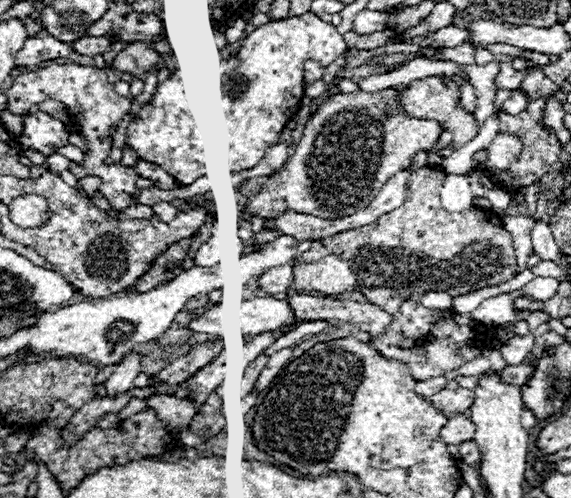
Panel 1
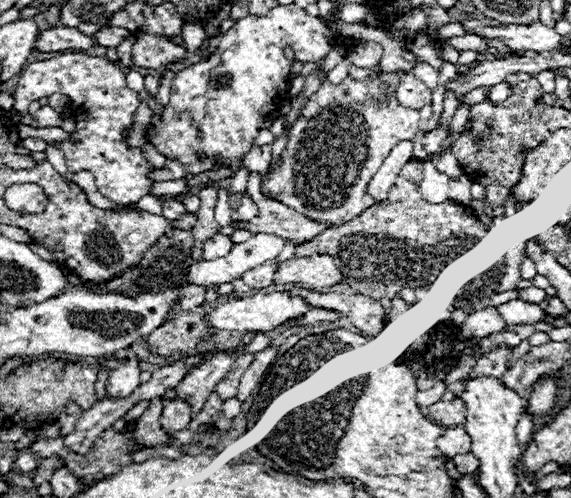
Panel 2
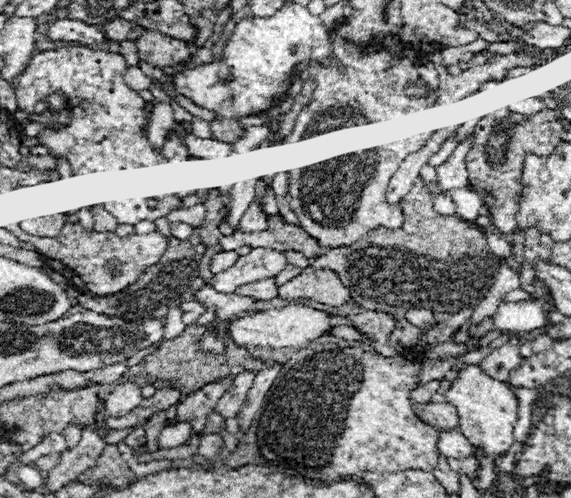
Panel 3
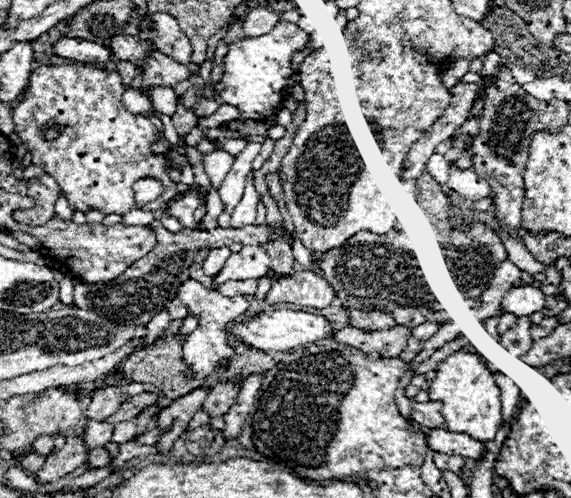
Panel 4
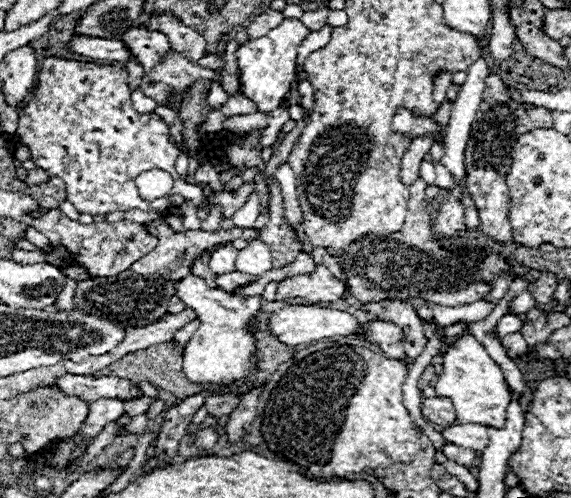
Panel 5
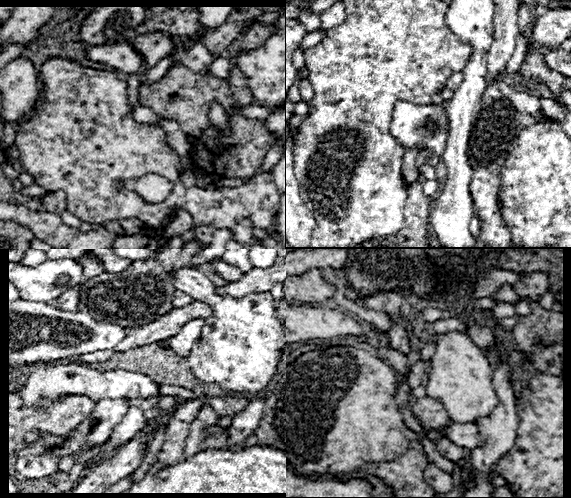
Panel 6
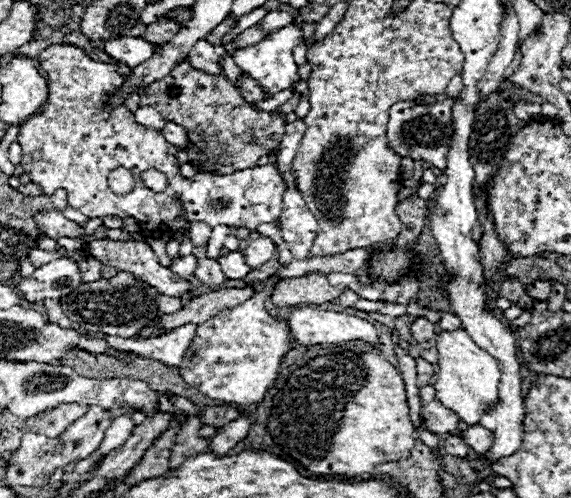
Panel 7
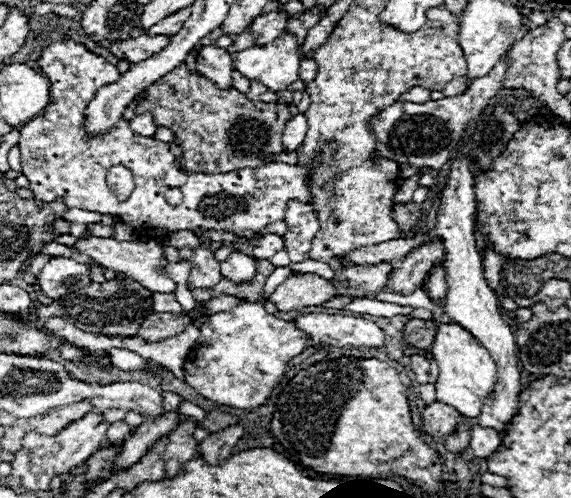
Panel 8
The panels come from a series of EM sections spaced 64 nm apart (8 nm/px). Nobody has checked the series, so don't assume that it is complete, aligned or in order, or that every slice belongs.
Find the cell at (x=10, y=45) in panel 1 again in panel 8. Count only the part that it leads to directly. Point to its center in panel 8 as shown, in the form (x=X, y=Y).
(x=23, y=94)

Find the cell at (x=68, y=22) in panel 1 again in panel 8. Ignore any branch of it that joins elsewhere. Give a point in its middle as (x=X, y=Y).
(x=112, y=16)

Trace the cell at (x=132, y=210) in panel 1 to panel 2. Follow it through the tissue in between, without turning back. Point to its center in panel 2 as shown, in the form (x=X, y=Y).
(x=151, y=204)

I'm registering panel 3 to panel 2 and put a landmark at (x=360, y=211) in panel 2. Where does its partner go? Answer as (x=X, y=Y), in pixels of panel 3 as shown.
(x=367, y=225)

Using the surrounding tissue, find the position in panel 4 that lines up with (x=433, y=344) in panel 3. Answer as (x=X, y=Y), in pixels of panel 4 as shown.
(x=420, y=341)

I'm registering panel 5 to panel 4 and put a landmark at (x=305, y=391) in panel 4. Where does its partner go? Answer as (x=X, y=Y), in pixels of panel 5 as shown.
(x=313, y=386)

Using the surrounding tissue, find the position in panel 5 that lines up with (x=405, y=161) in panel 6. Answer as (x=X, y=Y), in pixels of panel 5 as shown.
(x=405, y=163)

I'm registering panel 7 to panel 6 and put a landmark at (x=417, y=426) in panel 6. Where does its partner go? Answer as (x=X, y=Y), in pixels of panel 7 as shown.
(x=425, y=427)

